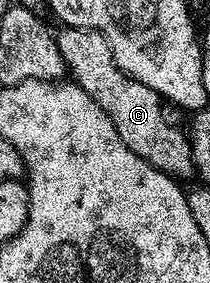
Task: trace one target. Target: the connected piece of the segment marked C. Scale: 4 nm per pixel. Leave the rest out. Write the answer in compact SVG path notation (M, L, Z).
M61 26L55 32L58 53L62 53L62 61L70 72L71 82L77 83L84 92L114 121L114 129L118 129L118 137L138 157L142 157L150 165L173 177L192 175L192 144L187 130L176 127L174 120L168 116L169 108L165 100L150 85L142 85L134 77L130 77L114 61L114 53L110 49L110 41L102 33L85 27Z

